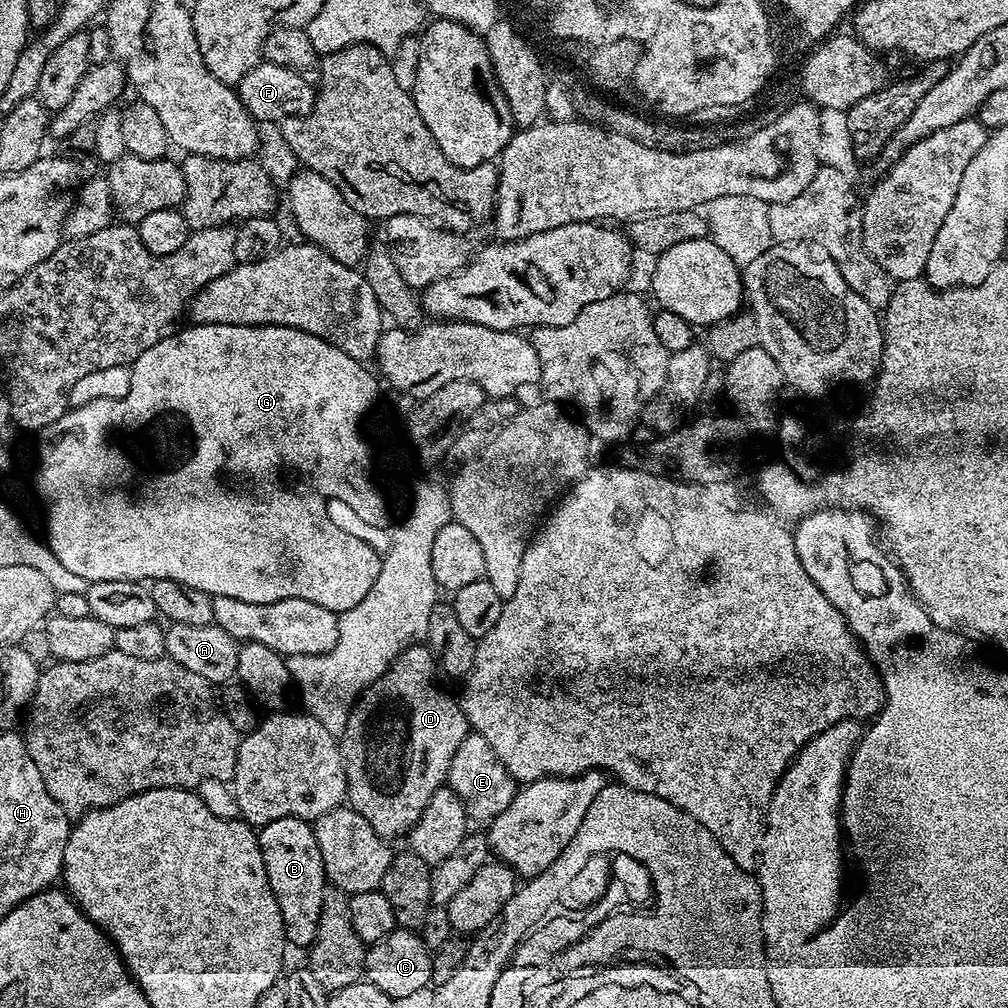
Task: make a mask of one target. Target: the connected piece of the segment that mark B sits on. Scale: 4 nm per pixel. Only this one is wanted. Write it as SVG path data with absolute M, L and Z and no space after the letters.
M287 816L264 825L259 829L258 839L270 890L274 890L278 910L282 910L284 939L291 947L293 944L307 950L316 941L318 918L322 914L322 894L326 887L322 850L318 850L315 827L309 821Z

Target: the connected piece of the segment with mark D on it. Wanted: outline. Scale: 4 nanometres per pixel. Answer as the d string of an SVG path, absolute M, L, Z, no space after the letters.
M409 643L407 647L396 655L396 661L357 700L356 705L352 707L350 718L346 722L346 730L338 738L340 753L344 759L344 773L346 774L346 782L348 783L347 803L355 812L362 814L362 818L366 818L366 822L370 822L370 826L374 826L374 830L379 836L385 838L393 838L392 836L403 837L416 825L418 818L422 818L422 810L426 810L426 802L430 802L430 798L434 798L434 794L440 788L445 787L448 771L450 770L450 762L454 762L454 754L458 750L458 746L462 746L462 738L466 738L470 731L464 711L460 709L459 703L453 697L451 700L440 689L440 684L436 681L436 676L438 677L438 669L436 660L432 656L432 651L423 643Z

